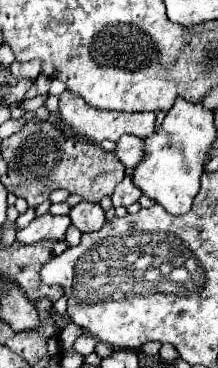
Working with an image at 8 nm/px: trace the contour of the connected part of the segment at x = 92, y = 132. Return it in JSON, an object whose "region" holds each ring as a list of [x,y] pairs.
{"region":[[[64,91],[60,95],[60,115],[68,127],[72,127],[78,135],[82,135],[90,143],[100,143],[104,139],[118,141],[122,135],[138,135],[138,137],[150,137],[154,133],[154,119],[156,113],[118,113],[118,111],[100,111],[92,105],[88,105],[82,97],[74,97],[70,91]]]}

